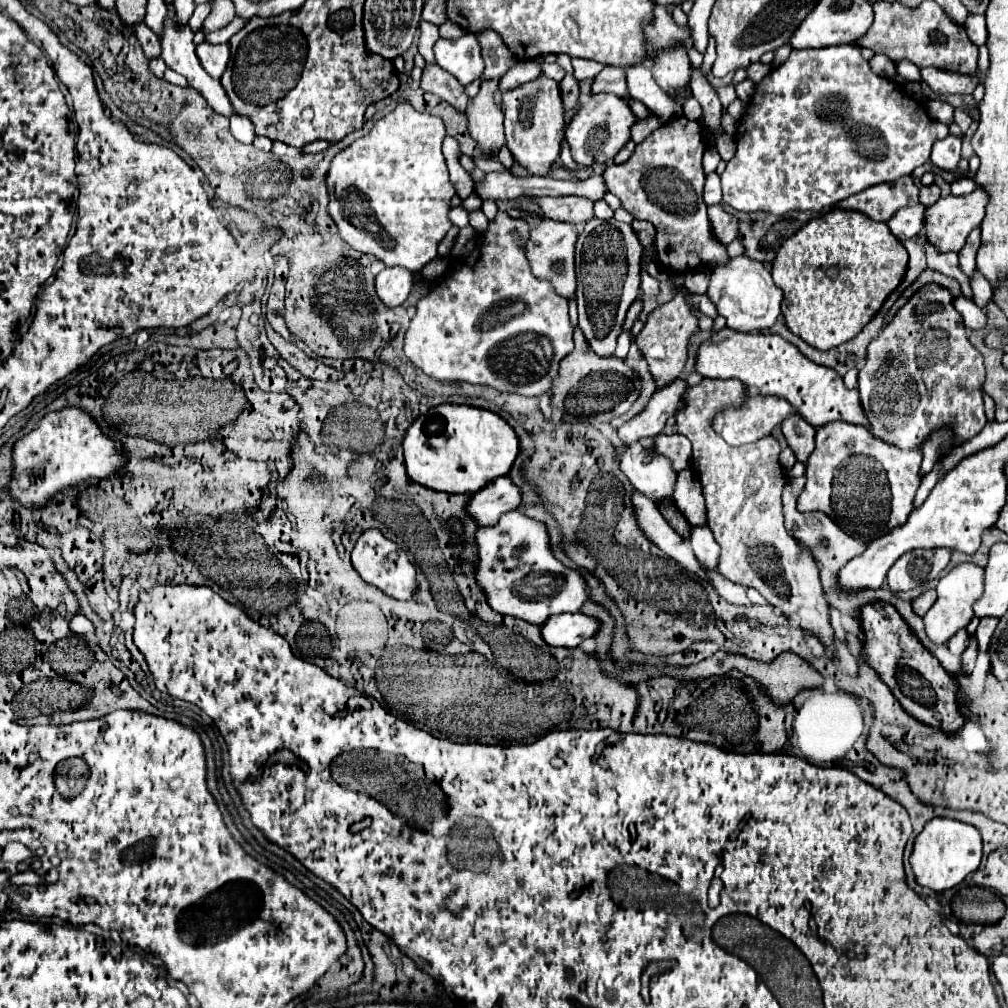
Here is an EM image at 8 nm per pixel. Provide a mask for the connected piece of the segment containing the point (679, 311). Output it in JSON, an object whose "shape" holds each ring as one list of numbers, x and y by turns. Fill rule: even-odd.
{"shape":[[677,293,673,297,673,301,657,307,649,319,647,325,643,327,643,331,637,337,637,347,643,353,647,365,649,365,649,373,655,379,657,389,667,387,669,383,673,383,675,379,681,377,681,371,687,363,687,347,689,347,689,337,699,331,697,327,697,319,695,315,689,311,689,305,685,301,685,297,681,293]]}

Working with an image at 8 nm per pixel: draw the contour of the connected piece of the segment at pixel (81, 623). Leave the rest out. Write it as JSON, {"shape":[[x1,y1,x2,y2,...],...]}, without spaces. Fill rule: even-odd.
{"shape":[[75,615,75,619,71,619,71,633,75,635,85,635,85,633,95,633,93,623,83,617,83,615]]}

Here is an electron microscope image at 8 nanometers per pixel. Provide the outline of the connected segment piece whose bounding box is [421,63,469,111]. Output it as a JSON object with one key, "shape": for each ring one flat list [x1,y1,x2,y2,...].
{"shape":[[427,63,423,67,421,89,439,95,449,105,453,105,457,111,465,111,465,103,469,103,469,97,465,95,465,89,461,87,461,83,457,83,457,79,449,75,449,71,443,71,441,67,437,67,437,63,433,65]]}

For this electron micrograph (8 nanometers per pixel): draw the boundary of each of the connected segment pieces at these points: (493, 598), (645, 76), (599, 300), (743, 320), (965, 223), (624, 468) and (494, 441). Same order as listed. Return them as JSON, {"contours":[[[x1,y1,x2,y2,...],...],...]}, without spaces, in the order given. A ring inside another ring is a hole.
{"contours":[[[509,511,501,515,499,523,493,527,481,527,475,535,475,545,479,549,479,571,487,571,487,603,495,613,511,615,533,625,541,625,553,613,577,613,587,601,587,585,583,577,563,567,547,545,547,531,541,523,529,519,521,511]],[[635,63,627,67,627,85,629,85,629,97,635,101,641,101,647,109,651,109,653,115,659,115,659,121,671,121,679,115,683,115,677,101,667,97,661,87,657,87,651,69,643,63]],[[591,219,585,223,583,233,577,239,577,307,579,327,587,345,599,355,609,357,615,353,617,337,623,331,623,321,629,305,639,297,639,275,643,261,643,247,631,229,631,225,617,219,601,221]],[[743,255,713,269,707,295,715,303,717,313,727,319,727,327,733,331,763,331,769,329,781,315,783,291,773,283,771,271,763,263,753,263]],[[977,187,971,195,965,195,965,197,955,197,955,195,941,197,935,205,925,209,925,231,923,231,923,235,939,253,961,251,971,229,981,225,983,215,985,215,985,191,981,191,981,187]],[[625,449,621,453,619,469,637,487,645,497,659,501,669,499,675,489,677,473,671,469,669,459,653,459,651,463,643,463,645,451,635,453,633,449]],[[443,403,413,419,401,447,405,471,411,481,433,491,465,495,509,473,519,451,519,439,507,421,493,411]]]}

